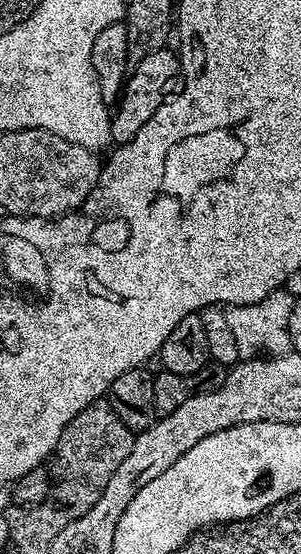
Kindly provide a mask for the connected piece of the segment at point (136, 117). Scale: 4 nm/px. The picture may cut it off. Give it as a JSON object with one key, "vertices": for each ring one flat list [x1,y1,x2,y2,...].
{"vertices":[[171,47,152,49,145,55,145,59,141,59,141,63,133,66,127,80,123,82,117,104,111,113,112,142,119,147,129,144,133,135,137,135,137,131,141,131,141,127,145,127,145,123,153,119,153,115,162,105,182,92,183,68,179,62,178,52]]}

